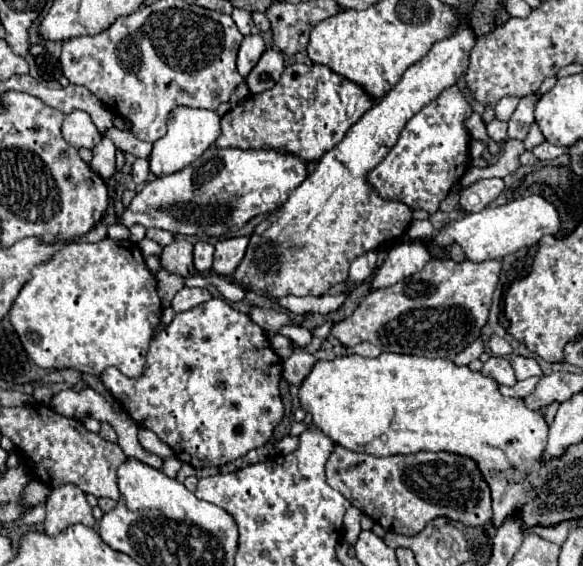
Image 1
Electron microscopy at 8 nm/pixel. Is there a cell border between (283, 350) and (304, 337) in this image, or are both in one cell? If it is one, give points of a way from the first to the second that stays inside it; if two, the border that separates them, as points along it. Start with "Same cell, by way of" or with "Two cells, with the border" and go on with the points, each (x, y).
Two cells, with the border (278, 335), (290, 338), (291, 340), (293, 340), (294, 345)

